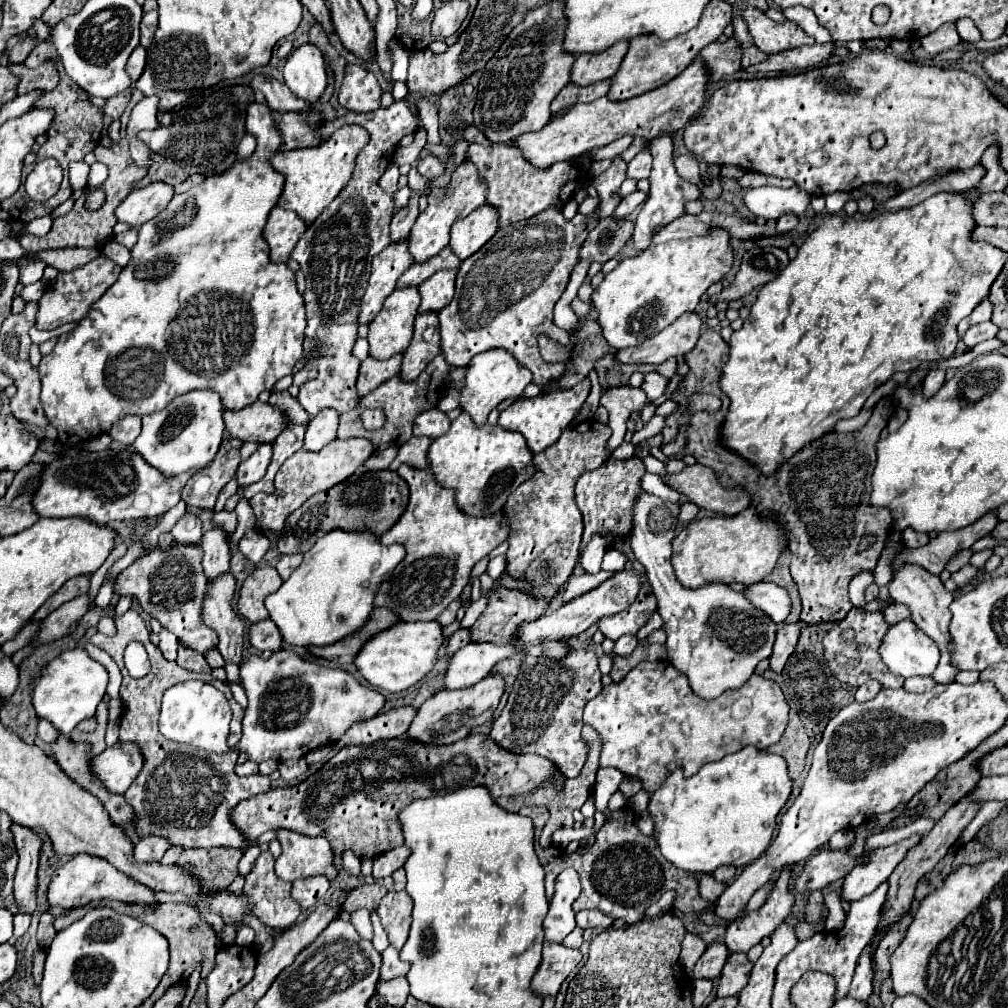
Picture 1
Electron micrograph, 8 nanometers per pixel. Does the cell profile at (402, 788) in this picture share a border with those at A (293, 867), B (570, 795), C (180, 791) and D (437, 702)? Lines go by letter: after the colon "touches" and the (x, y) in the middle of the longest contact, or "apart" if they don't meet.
A: touches (310, 836)
B: touches (536, 789)
C: touches (237, 805)
D: touches (432, 744)

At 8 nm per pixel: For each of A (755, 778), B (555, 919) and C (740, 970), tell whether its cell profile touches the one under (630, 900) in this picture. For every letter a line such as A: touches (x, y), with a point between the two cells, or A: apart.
A: touches (669, 860)
B: touches (579, 882)
C: apart

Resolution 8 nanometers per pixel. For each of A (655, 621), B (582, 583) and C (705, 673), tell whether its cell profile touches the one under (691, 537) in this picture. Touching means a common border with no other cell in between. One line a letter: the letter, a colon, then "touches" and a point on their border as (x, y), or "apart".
A: apart
B: apart
C: touches (675, 575)

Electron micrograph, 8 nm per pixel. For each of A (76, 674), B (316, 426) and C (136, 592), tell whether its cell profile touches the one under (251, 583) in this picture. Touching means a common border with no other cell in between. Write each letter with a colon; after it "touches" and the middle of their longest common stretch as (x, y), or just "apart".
A: apart
B: apart
C: apart

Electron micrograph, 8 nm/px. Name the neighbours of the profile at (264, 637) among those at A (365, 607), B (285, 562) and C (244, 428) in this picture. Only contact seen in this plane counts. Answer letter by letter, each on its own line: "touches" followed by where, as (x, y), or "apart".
A: touches (277, 629)
B: apart
C: apart

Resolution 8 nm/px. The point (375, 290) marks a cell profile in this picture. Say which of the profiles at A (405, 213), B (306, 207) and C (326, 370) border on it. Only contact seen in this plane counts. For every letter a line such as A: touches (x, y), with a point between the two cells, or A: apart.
A: touches (399, 241)
B: apart
C: touches (367, 282)

